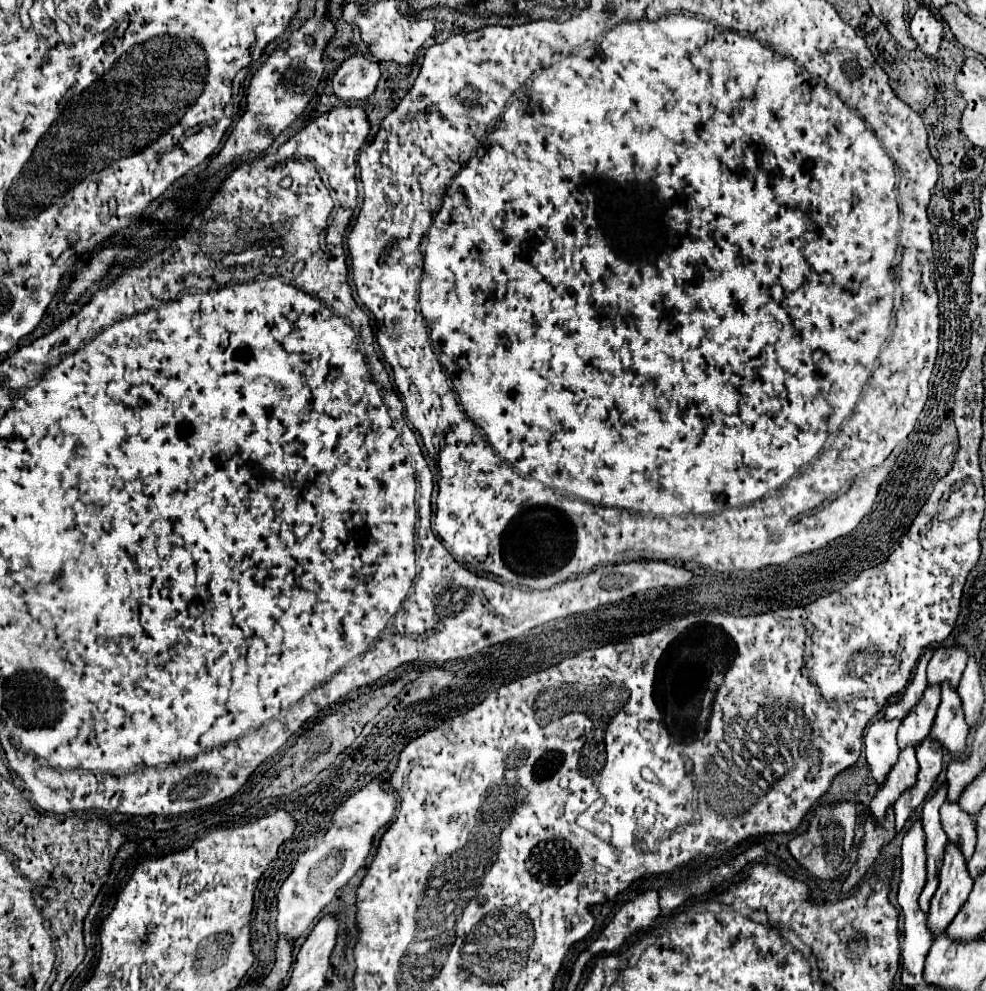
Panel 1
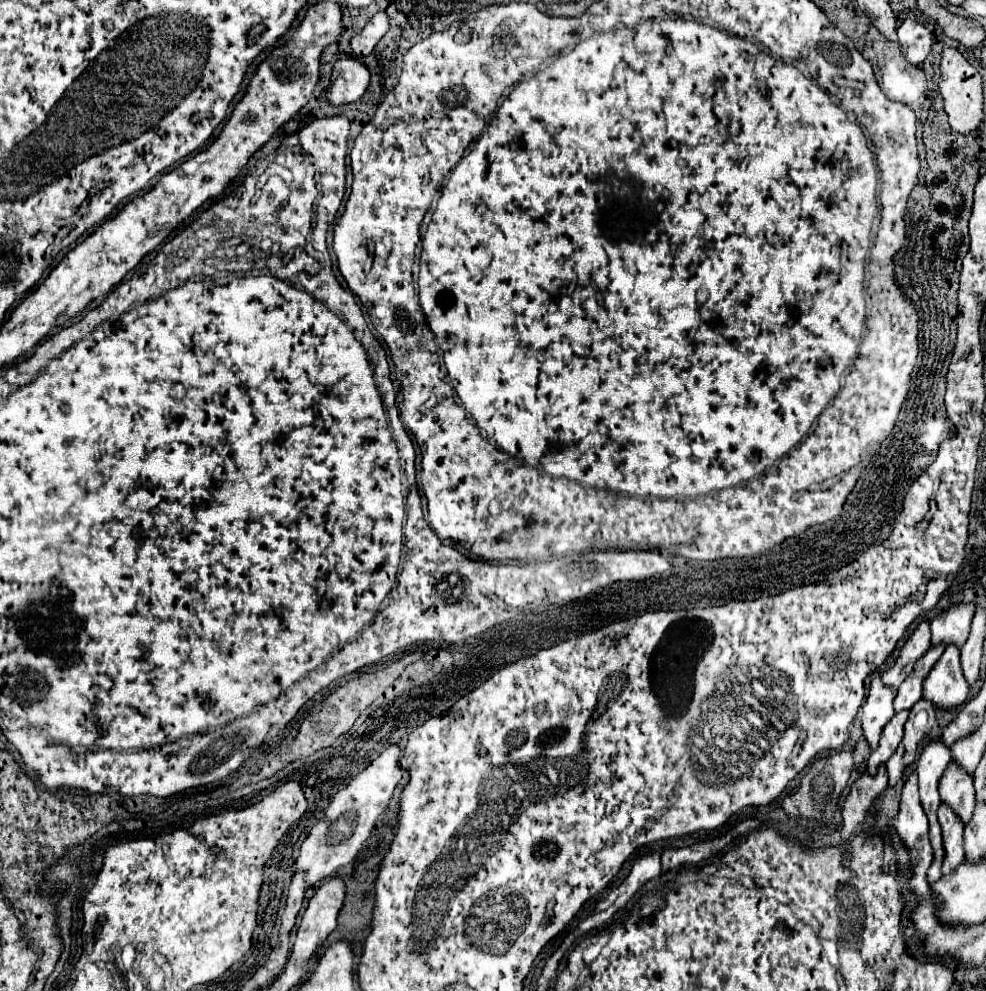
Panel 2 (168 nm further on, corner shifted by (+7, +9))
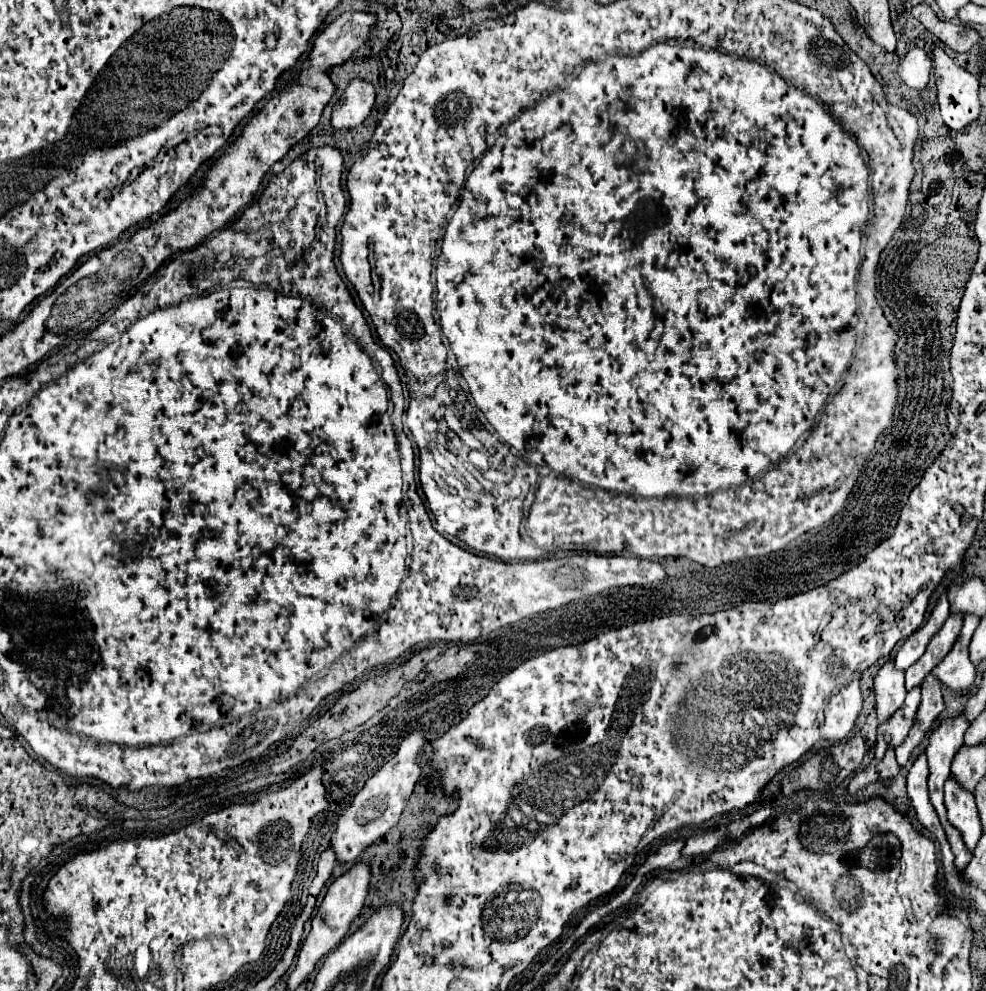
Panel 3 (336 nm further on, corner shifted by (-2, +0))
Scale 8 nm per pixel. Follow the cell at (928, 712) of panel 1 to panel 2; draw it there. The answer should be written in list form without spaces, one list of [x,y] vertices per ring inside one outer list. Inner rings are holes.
[[[930,646],[930,650],[918,658],[918,662],[914,664],[914,670],[908,674],[908,678],[898,686],[898,696],[894,700],[894,710],[910,710],[920,698],[922,698],[922,684],[926,674],[930,672],[930,668],[934,666],[934,662],[942,656],[946,646]]]

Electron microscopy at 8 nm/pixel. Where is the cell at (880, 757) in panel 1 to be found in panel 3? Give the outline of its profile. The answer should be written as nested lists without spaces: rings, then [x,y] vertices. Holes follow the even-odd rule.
[[[885,663],[875,677],[875,695],[877,695],[877,719],[879,723],[889,721],[895,711],[905,703],[905,683],[903,671],[895,671],[893,663]]]

